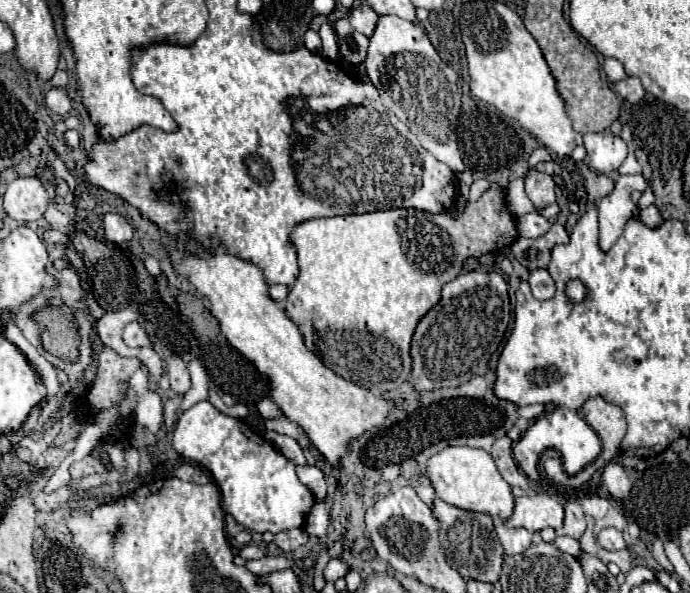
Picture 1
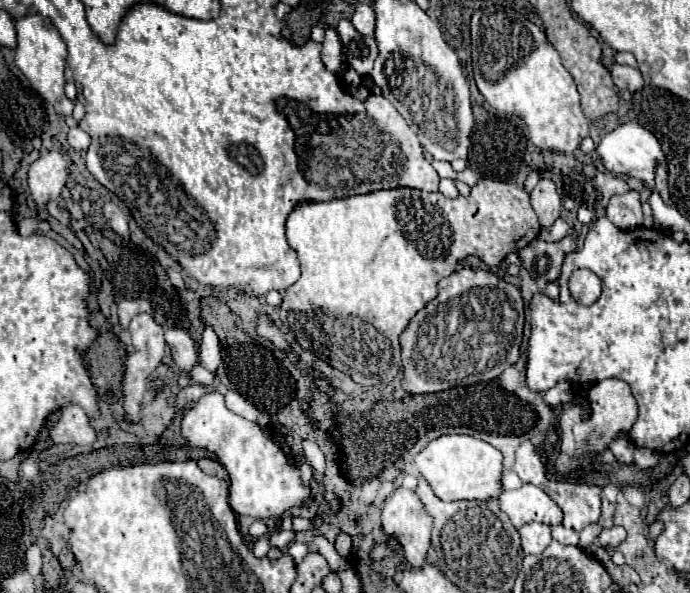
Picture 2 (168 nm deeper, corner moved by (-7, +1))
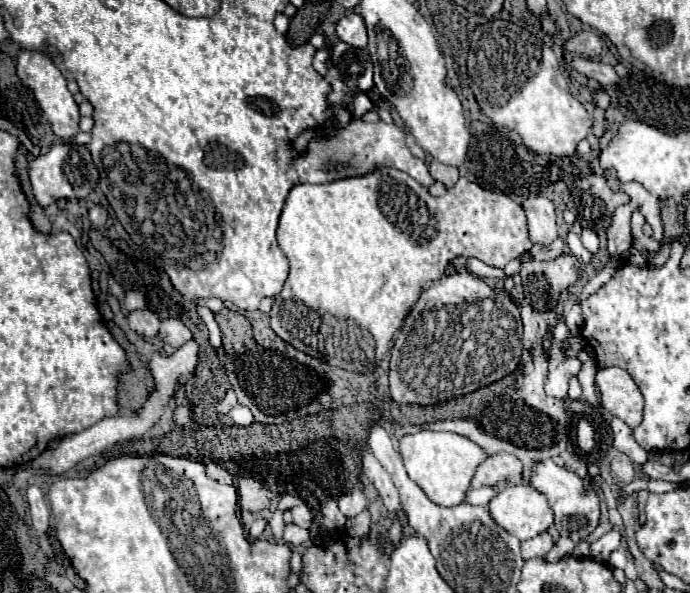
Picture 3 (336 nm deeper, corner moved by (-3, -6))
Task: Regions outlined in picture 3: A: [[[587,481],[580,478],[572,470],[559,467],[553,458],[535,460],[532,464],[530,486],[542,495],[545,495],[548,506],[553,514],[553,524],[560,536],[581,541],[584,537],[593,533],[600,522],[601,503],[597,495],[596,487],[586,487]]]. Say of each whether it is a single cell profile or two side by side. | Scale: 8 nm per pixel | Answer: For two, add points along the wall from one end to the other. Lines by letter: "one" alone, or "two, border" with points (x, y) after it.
A: one

